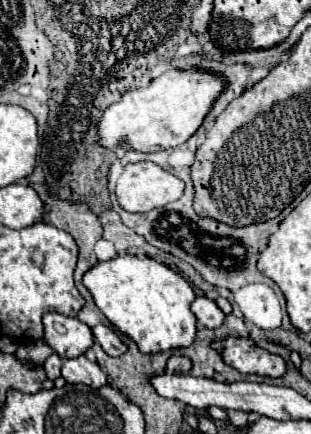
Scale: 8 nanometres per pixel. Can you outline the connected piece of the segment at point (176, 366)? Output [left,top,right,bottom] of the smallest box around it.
[167,356,191,372]

